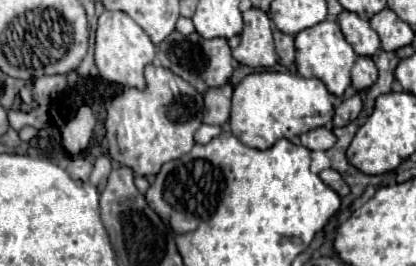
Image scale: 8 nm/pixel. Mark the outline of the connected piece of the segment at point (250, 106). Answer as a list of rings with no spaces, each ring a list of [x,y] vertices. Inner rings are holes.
[[[253,72],[245,76],[233,88],[231,104],[231,134],[237,136],[245,146],[265,150],[271,148],[277,140],[293,140],[303,132],[321,128],[333,120],[333,104],[325,84],[317,78],[303,78],[289,72]]]

